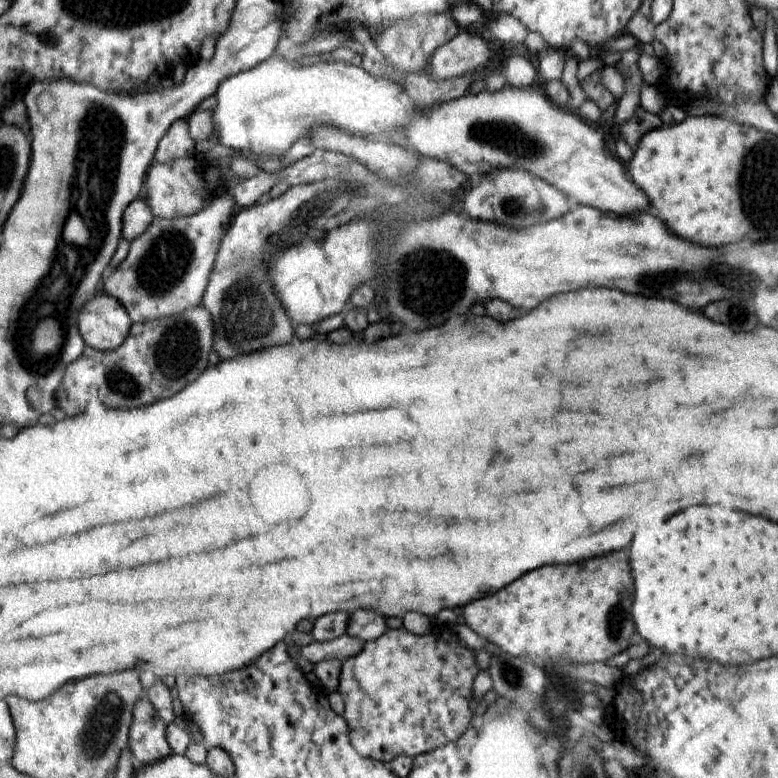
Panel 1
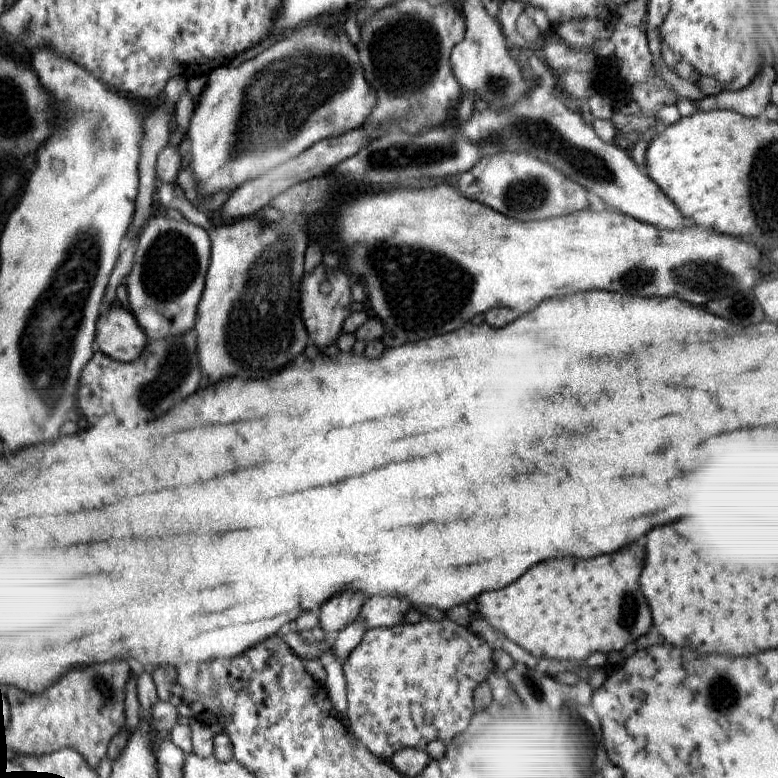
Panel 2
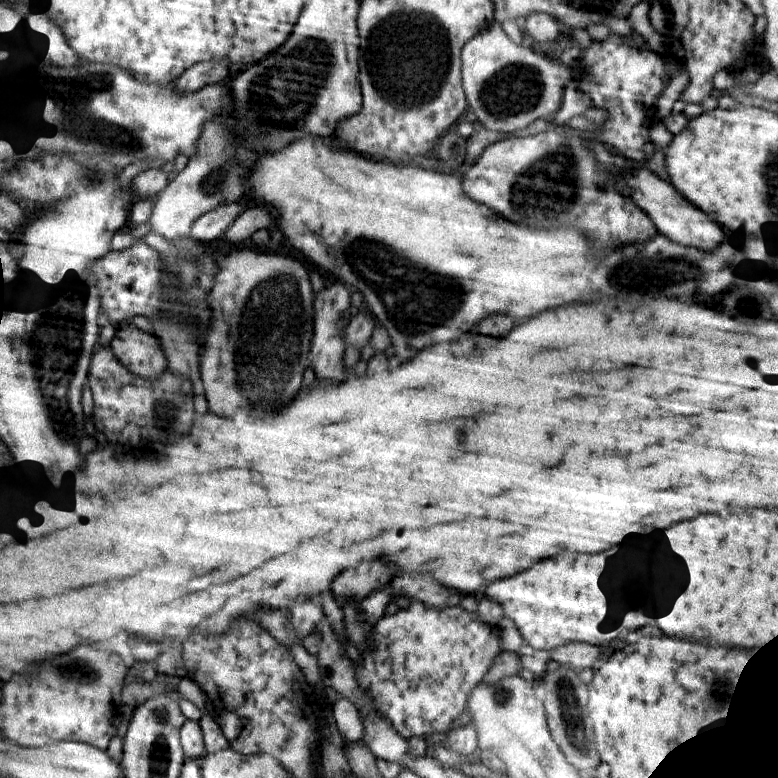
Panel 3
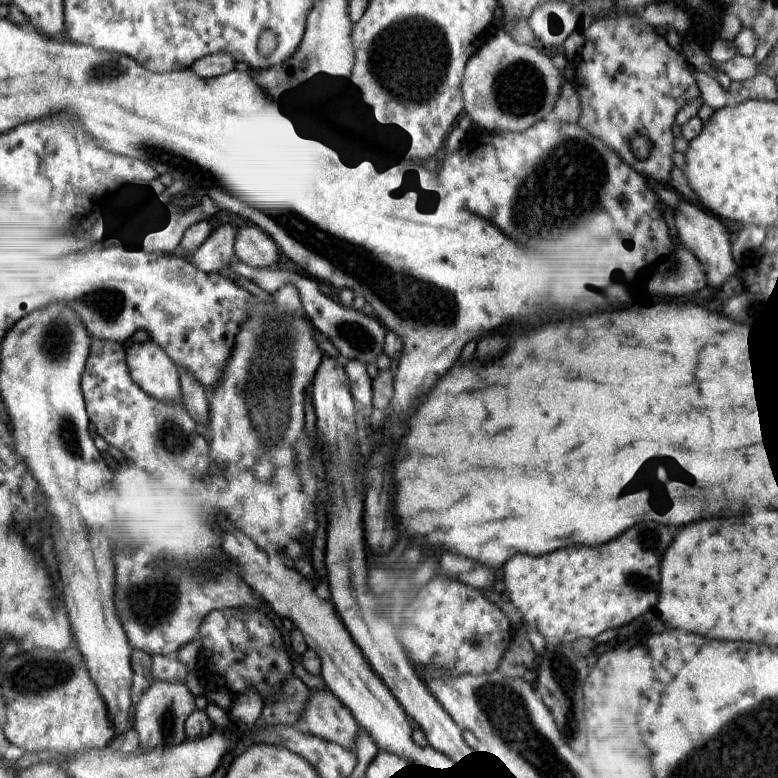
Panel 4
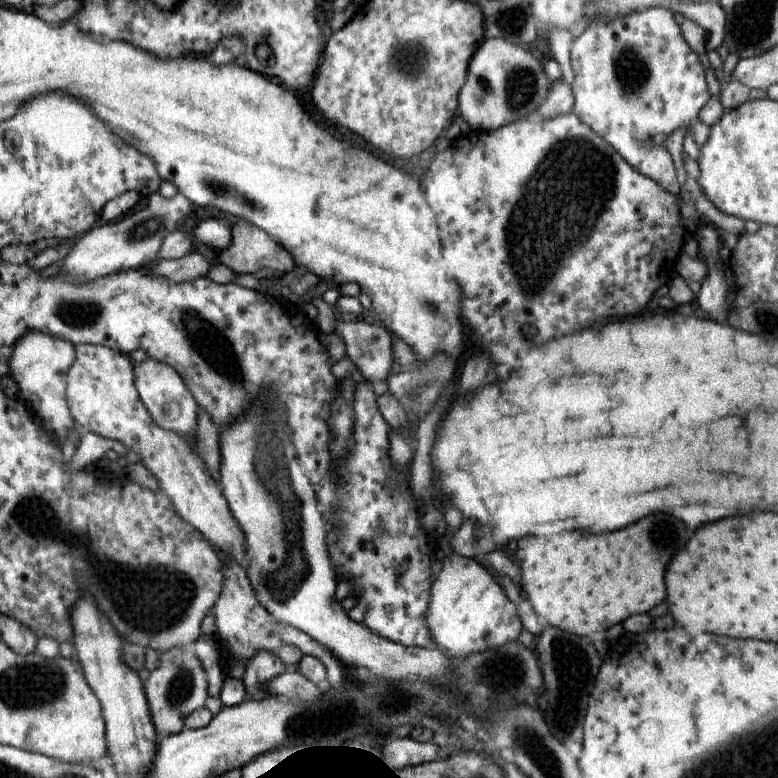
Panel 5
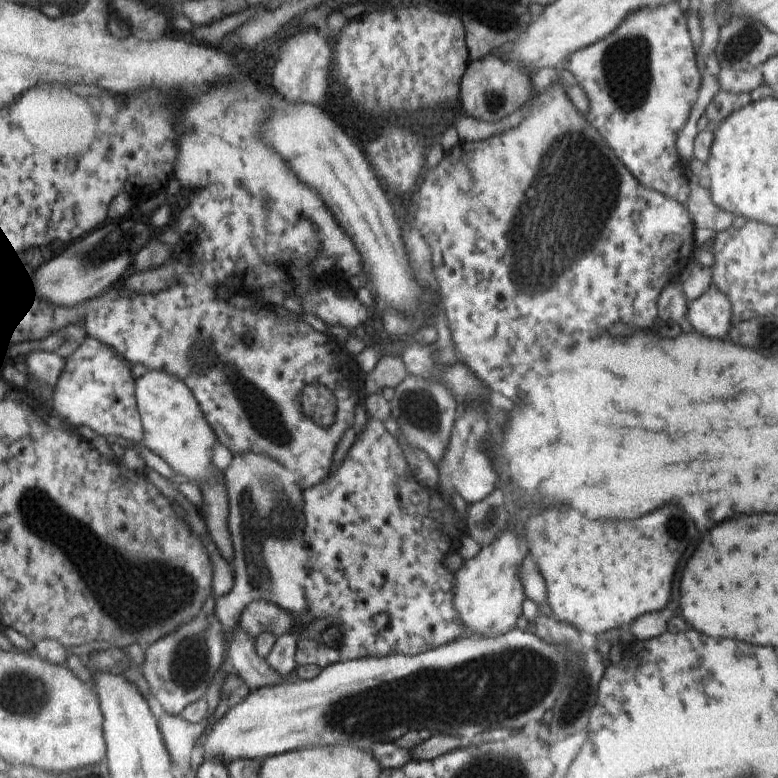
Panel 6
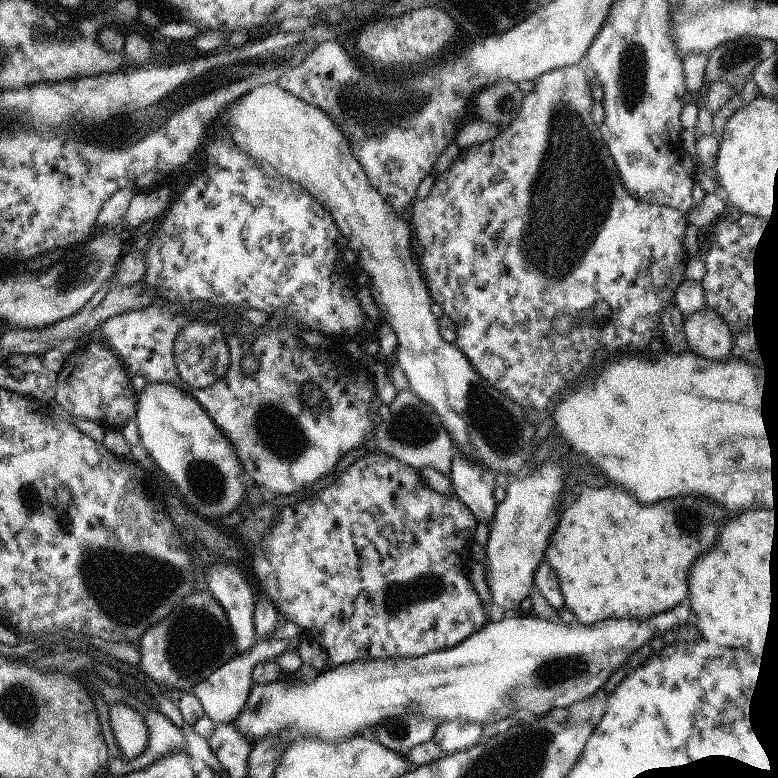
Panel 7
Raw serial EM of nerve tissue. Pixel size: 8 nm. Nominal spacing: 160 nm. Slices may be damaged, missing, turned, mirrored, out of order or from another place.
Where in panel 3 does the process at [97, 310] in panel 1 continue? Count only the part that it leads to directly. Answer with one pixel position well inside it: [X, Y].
[140, 351]

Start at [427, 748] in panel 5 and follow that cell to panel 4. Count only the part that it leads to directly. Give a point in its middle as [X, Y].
[387, 769]

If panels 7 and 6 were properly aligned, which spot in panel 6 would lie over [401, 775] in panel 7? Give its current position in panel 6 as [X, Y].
[401, 775]

